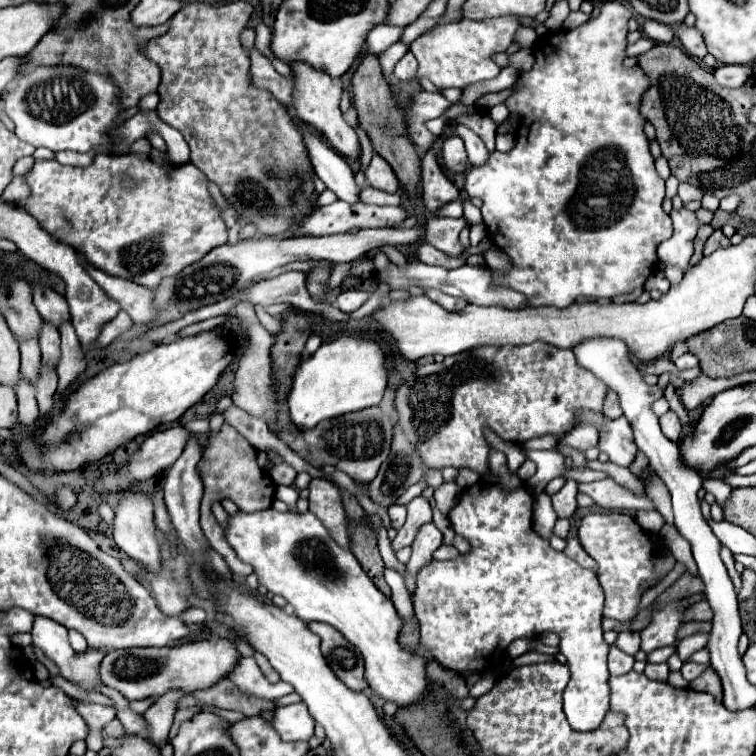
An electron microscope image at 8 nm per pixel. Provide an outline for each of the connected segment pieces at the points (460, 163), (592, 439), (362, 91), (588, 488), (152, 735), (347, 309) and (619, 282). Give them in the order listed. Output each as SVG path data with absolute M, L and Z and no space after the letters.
M452 135L444 141L444 147L442 147L442 163L450 169L450 171L456 171L456 173L462 173L466 171L466 149L464 149L464 143L462 139L458 139L458 135Z
M582 423L580 427L576 427L572 433L568 433L568 437L564 437L560 441L560 445L570 445L578 451L586 451L588 447L596 445L598 443L598 429L594 425L588 425L588 423Z
M366 53L366 57L360 61L358 69L354 71L354 75L352 75L352 93L354 93L354 107L358 111L358 121L362 123L364 131L368 133L376 153L382 155L392 165L392 169L394 169L396 177L400 179L408 199L410 201L420 199L420 181L422 181L420 157L416 155L410 139L404 137L404 129L406 129L404 111L394 105L388 83L382 79L378 57L374 53Z
M606 477L602 481L594 481L594 483L580 483L578 489L586 495L590 495L594 499L594 503L598 503L604 509L626 509L626 511L654 511L654 503L652 499L642 493L636 495L628 489L624 489L622 485L618 485L614 479Z
M168 691L166 695L162 695L142 717L146 721L146 739L154 745L154 747L162 747L168 739L172 721L174 721L174 713L176 713L176 703L184 693L180 691Z
M344 291L336 297L336 307L344 313L352 313L356 311L364 301L368 299L368 293L366 291Z
M606 3L596 19L586 21L584 25L580 25L576 29L570 29L570 31L558 31L558 35L554 35L554 33L542 35L534 43L536 47L532 47L532 53L536 57L534 67L528 73L520 75L518 89L506 99L506 105L508 105L510 113L520 115L518 125L528 125L528 127L518 127L516 129L516 147L512 151L508 151L508 153L494 151L484 167L470 167L468 169L466 185L464 185L466 193L470 195L470 199L472 197L482 199L482 219L488 227L488 237L514 263L514 267L508 275L504 275L504 277L500 277L500 273L494 273L494 275L496 275L498 283L504 283L506 287L524 293L530 307L550 305L550 307L564 309L564 307L572 305L576 301L576 297L610 299L614 295L630 293L638 287L644 287L648 275L654 271L654 267L658 263L658 257L656 257L658 243L662 243L664 239L668 239L672 235L672 219L662 209L664 179L654 169L654 157L648 149L648 139L642 131L644 117L640 115L638 105L636 105L636 99L642 99L642 93L648 89L650 79L646 77L646 73L638 65L634 65L630 69L626 69L622 65L624 49L626 49L626 43L628 43L626 41L626 33L628 33L626 25L628 25L630 17L632 17L632 13L624 5Z

